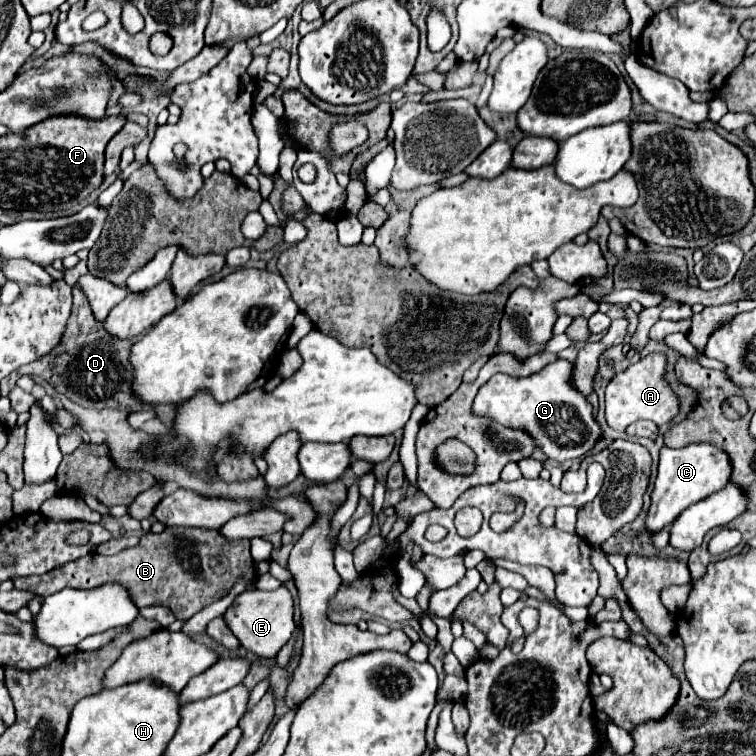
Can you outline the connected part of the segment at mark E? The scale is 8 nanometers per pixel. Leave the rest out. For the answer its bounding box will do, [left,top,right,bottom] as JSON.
[223,585,295,659]

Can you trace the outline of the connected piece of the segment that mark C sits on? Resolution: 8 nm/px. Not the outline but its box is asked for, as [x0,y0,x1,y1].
[645,443,731,533]

